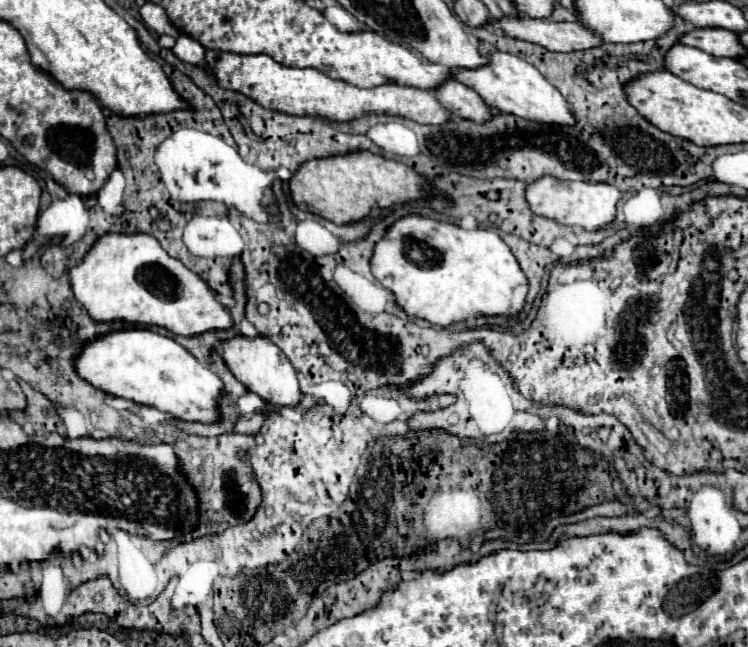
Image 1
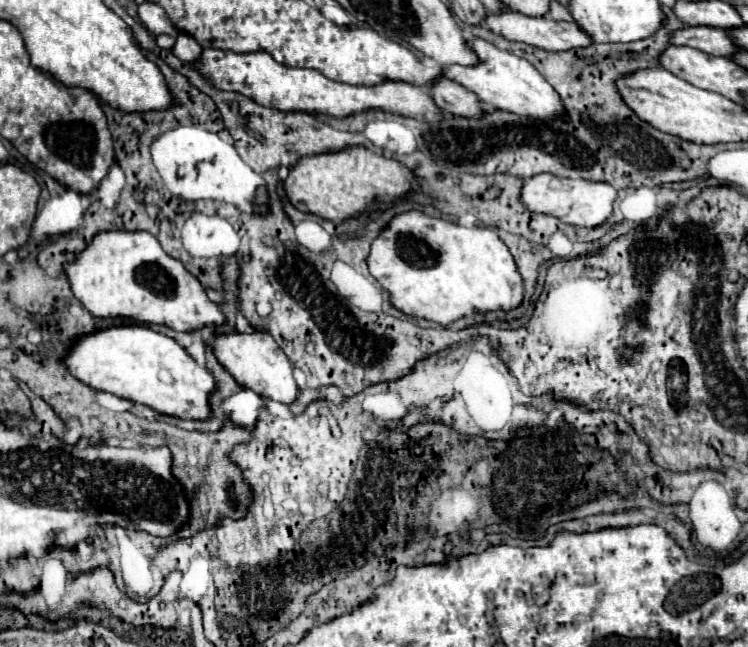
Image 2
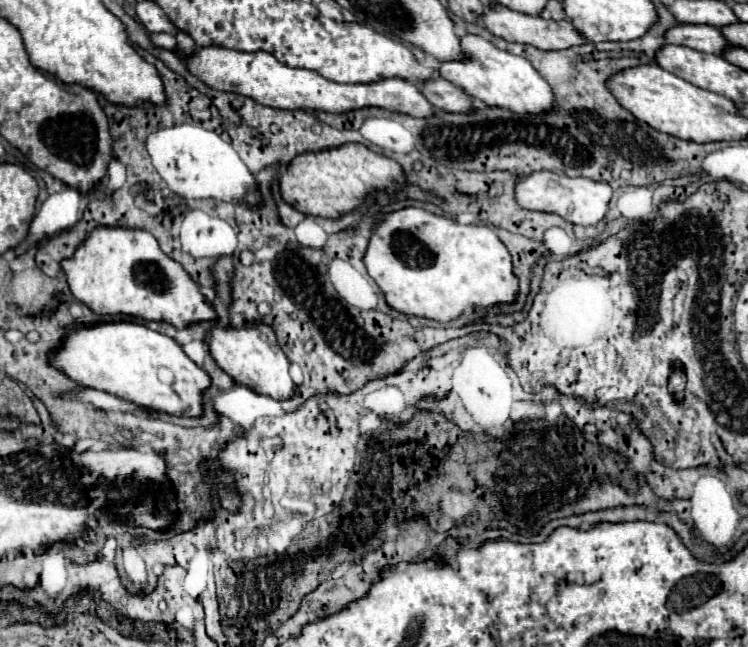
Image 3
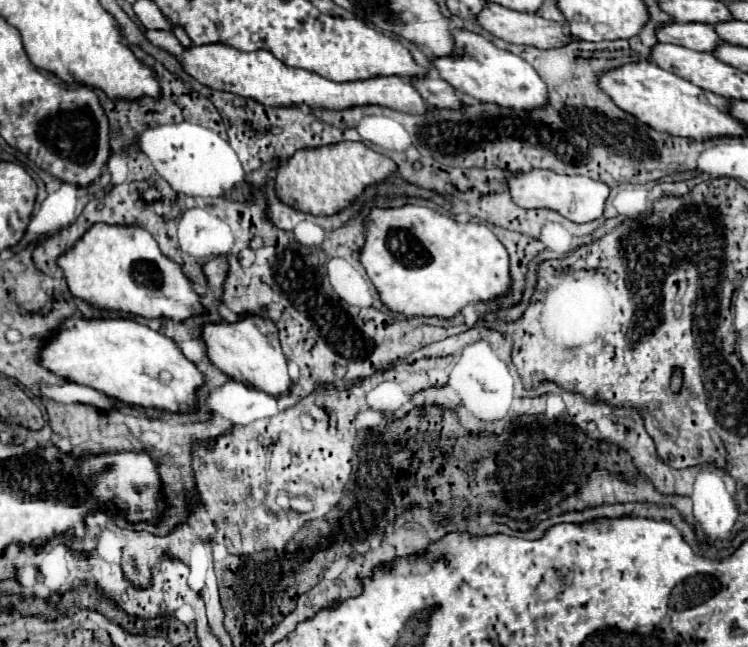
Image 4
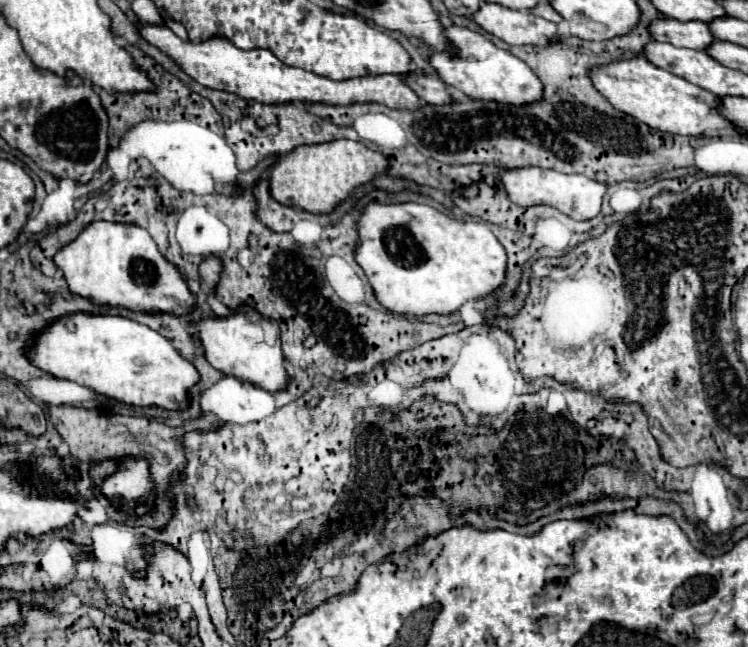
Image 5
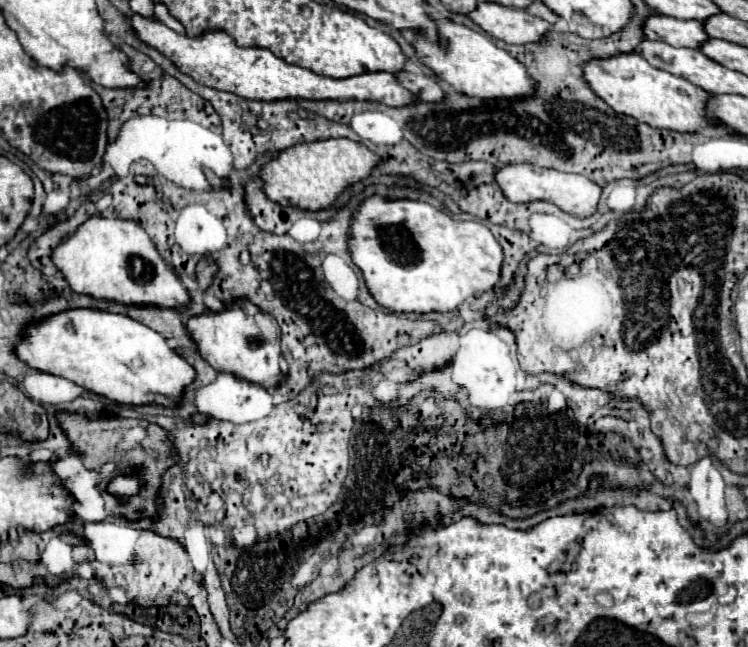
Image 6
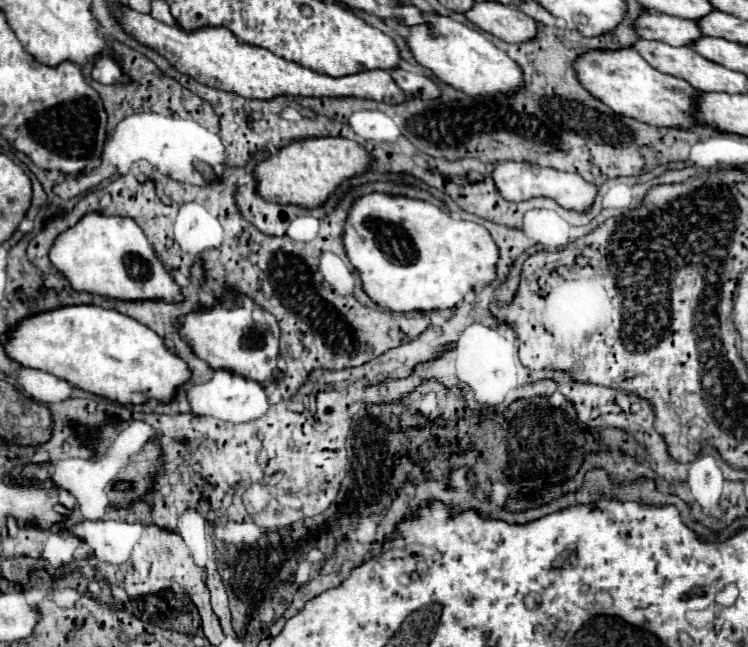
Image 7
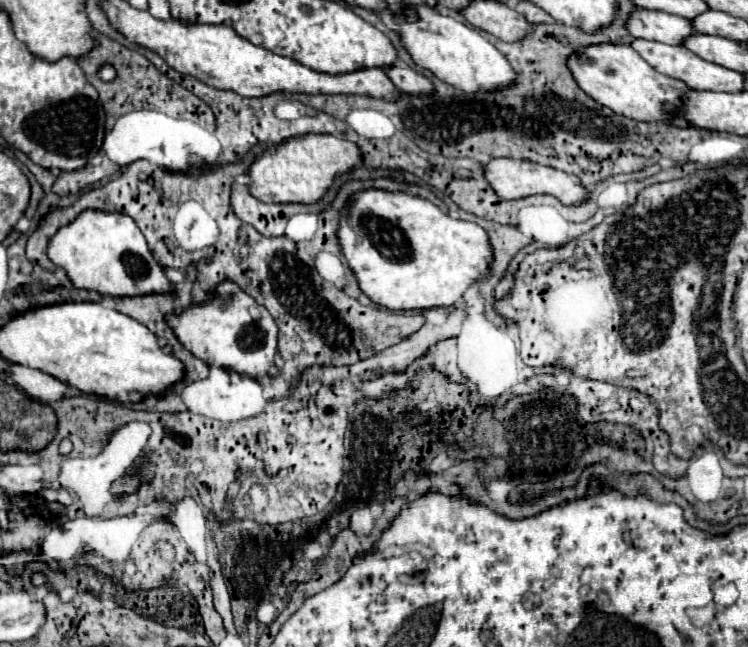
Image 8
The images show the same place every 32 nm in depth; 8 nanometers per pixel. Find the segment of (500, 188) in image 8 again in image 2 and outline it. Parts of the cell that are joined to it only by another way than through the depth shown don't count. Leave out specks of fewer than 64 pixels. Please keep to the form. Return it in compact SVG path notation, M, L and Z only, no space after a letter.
M540 174L532 180L524 180L522 200L524 206L536 214L546 214L562 220L564 224L596 228L604 224L612 214L612 204L618 196L618 190L604 182L590 182L590 180L564 180L552 174Z

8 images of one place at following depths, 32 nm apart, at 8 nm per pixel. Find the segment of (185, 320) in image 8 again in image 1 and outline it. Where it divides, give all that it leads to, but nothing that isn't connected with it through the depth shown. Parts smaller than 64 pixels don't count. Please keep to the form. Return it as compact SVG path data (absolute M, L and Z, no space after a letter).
M238 336L226 340L222 348L224 348L224 362L250 392L278 406L296 406L300 402L302 392L296 378L296 370L290 364L290 360L284 356L284 352L276 344L272 344L272 340L268 340L266 336L258 336L258 338Z

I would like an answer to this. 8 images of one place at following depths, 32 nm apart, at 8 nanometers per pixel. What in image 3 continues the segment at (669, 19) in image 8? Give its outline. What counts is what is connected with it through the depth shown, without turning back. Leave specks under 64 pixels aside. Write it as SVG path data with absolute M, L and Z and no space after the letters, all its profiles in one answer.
M680 24L676 28L670 28L666 32L666 40L668 44L680 44L680 46L688 46L700 52L708 52L708 54L724 54L732 44L722 36L720 28L712 28L706 24Z

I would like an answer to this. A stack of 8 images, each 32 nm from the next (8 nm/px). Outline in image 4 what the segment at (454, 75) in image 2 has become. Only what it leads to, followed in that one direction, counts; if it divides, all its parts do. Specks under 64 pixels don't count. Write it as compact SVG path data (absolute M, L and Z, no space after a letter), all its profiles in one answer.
M462 30L454 32L456 46L460 54L436 58L436 68L440 70L440 78L450 82L456 90L488 104L498 104L512 110L536 110L548 104L548 86L538 76L538 72L520 56L496 48L490 40L480 34Z

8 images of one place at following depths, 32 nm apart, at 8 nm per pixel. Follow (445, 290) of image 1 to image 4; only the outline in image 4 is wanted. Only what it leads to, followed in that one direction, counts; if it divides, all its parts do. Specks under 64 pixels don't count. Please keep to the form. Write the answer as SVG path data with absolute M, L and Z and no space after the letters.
M424 206L402 208L374 208L366 218L366 244L360 262L364 264L370 280L376 284L382 302L404 316L436 316L450 320L470 302L494 302L506 298L512 286L510 258L504 244L496 238L490 226L480 222L460 224Z

